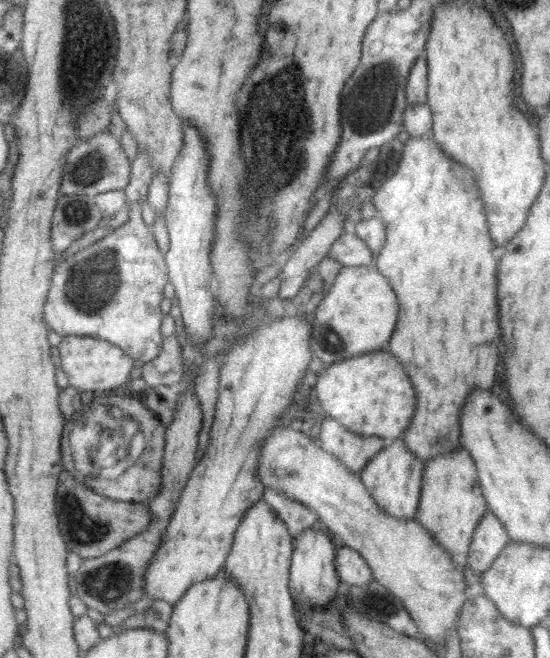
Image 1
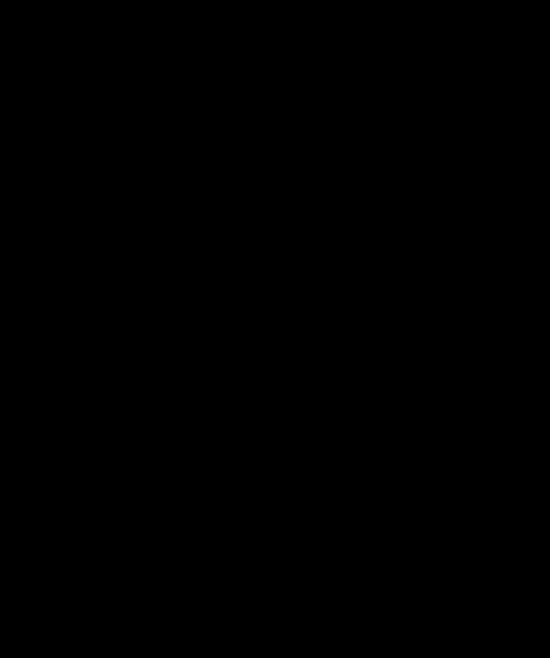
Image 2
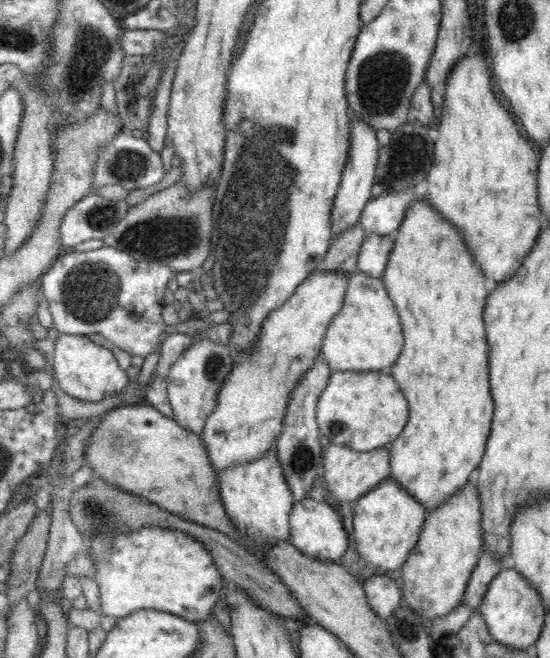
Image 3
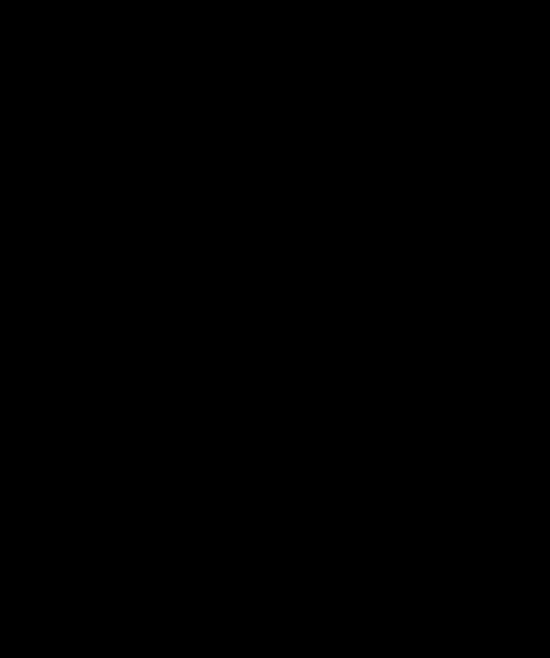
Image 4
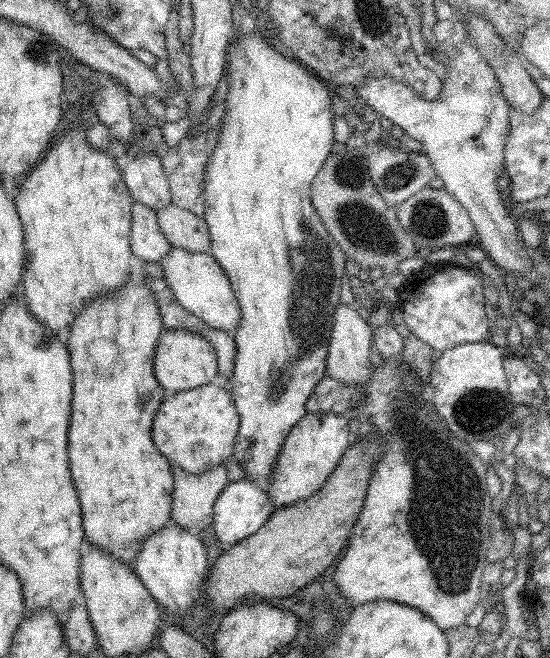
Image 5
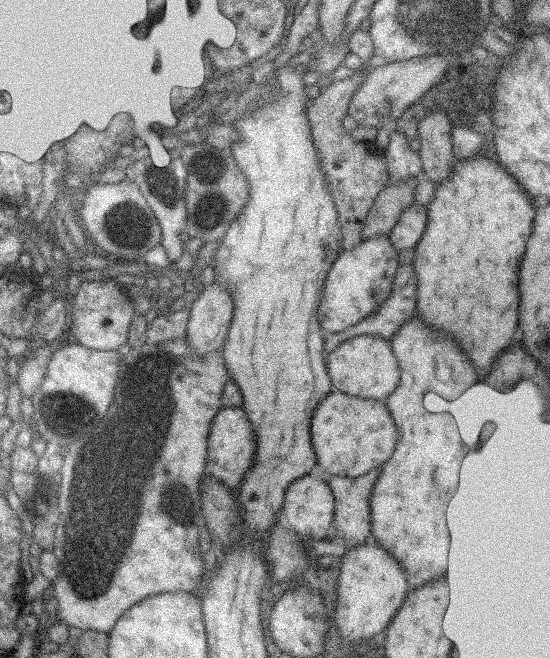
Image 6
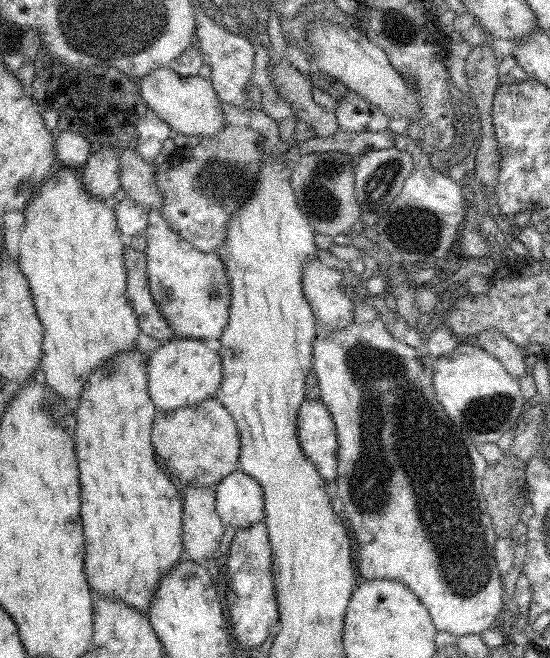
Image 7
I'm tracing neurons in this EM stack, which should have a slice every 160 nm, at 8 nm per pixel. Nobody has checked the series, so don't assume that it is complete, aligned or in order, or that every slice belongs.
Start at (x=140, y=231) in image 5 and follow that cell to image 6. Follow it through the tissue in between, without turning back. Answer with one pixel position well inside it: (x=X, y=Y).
(x=412, y=225)

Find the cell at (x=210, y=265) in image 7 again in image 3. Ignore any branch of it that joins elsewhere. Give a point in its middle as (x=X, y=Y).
(x=251, y=404)

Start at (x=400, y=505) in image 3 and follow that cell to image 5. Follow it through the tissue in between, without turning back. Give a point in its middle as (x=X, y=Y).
(x=172, y=563)

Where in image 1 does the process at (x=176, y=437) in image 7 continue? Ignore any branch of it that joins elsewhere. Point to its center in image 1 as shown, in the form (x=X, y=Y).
(x=370, y=393)

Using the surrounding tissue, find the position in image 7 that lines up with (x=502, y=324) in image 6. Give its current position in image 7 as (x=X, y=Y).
(x=47, y=324)

